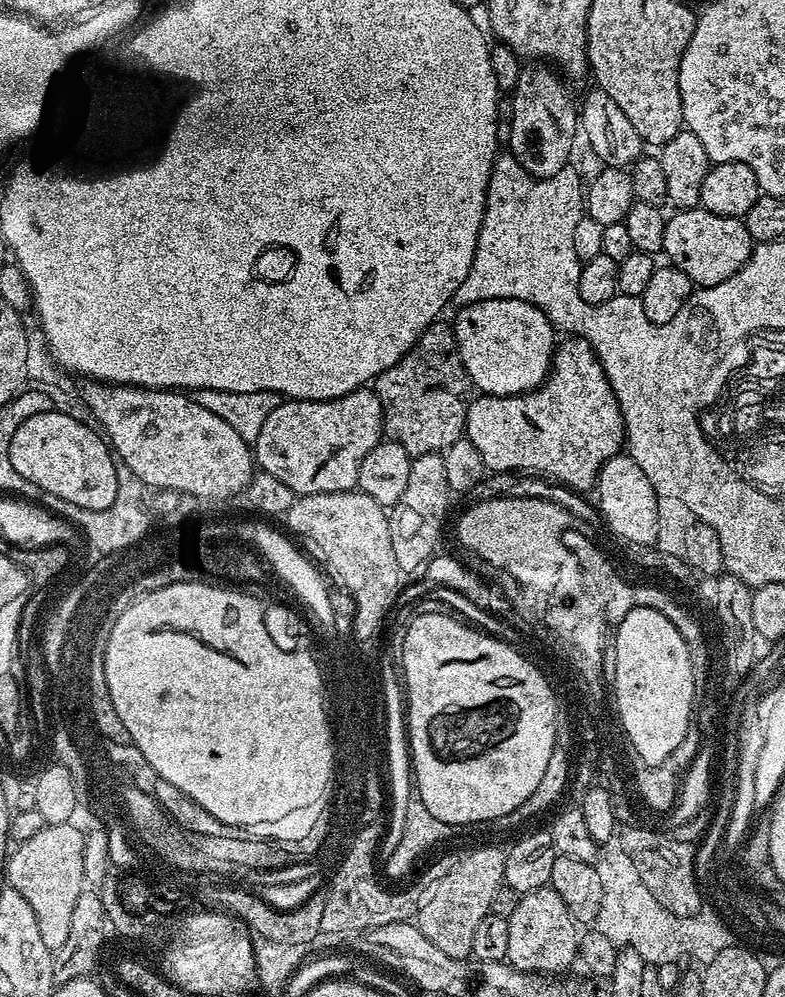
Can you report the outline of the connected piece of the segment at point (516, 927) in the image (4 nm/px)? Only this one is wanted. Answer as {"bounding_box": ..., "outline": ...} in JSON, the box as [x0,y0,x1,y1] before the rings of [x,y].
{"bounding_box":[507,886,577,972],"outline":[[[551,886],[521,895],[514,914],[508,919],[510,950],[507,963],[523,972],[564,972],[577,963],[576,919],[566,910],[566,902],[558,898]]]}

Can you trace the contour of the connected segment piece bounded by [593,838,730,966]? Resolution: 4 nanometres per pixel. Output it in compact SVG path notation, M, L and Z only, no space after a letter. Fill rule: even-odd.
M614 838L603 843L594 862L603 888L602 907L593 920L594 927L601 931L606 938L615 942L617 946L632 947L645 962L651 959L650 953L656 964L674 962L682 956L690 956L694 961L701 962L701 965L704 966L713 961L724 950L724 942L726 942L726 938L729 938L730 933L727 925L717 915L713 906L705 902L698 913L694 915L675 915L668 908L661 906L654 898L654 894L650 893L645 882L646 876L636 871L635 860L637 861L633 853L625 848L619 839Z

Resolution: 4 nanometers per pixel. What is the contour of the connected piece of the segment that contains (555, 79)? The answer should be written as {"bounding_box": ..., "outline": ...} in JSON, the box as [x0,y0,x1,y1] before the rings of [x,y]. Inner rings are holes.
{"bounding_box":[508,65,578,177],"outline":[[[549,65],[526,66],[516,80],[512,96],[512,113],[508,118],[511,122],[508,150],[532,176],[552,177],[569,163],[576,132],[578,136],[578,110],[564,86],[565,81]]]}

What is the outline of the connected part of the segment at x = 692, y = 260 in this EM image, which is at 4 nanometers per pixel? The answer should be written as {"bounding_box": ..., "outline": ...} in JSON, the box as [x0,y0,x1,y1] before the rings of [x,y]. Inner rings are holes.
{"bounding_box":[663,207,754,288],"outline":[[[694,207],[676,210],[667,217],[668,225],[664,235],[663,255],[668,255],[667,263],[673,268],[682,270],[692,280],[693,285],[709,288],[718,286],[718,282],[726,282],[750,258],[754,241],[746,230],[743,219],[722,214],[710,214],[705,208]]]}

